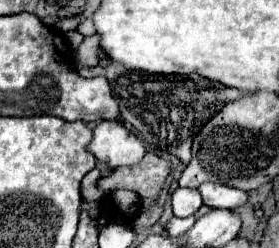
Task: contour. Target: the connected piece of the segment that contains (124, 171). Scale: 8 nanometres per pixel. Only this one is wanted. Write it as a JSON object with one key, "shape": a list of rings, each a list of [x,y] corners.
{"shape":[[[147,152],[141,162],[127,168],[115,168],[107,178],[101,178],[97,186],[105,192],[113,188],[127,188],[141,196],[143,202],[157,198],[167,174],[171,172],[171,162]]]}

